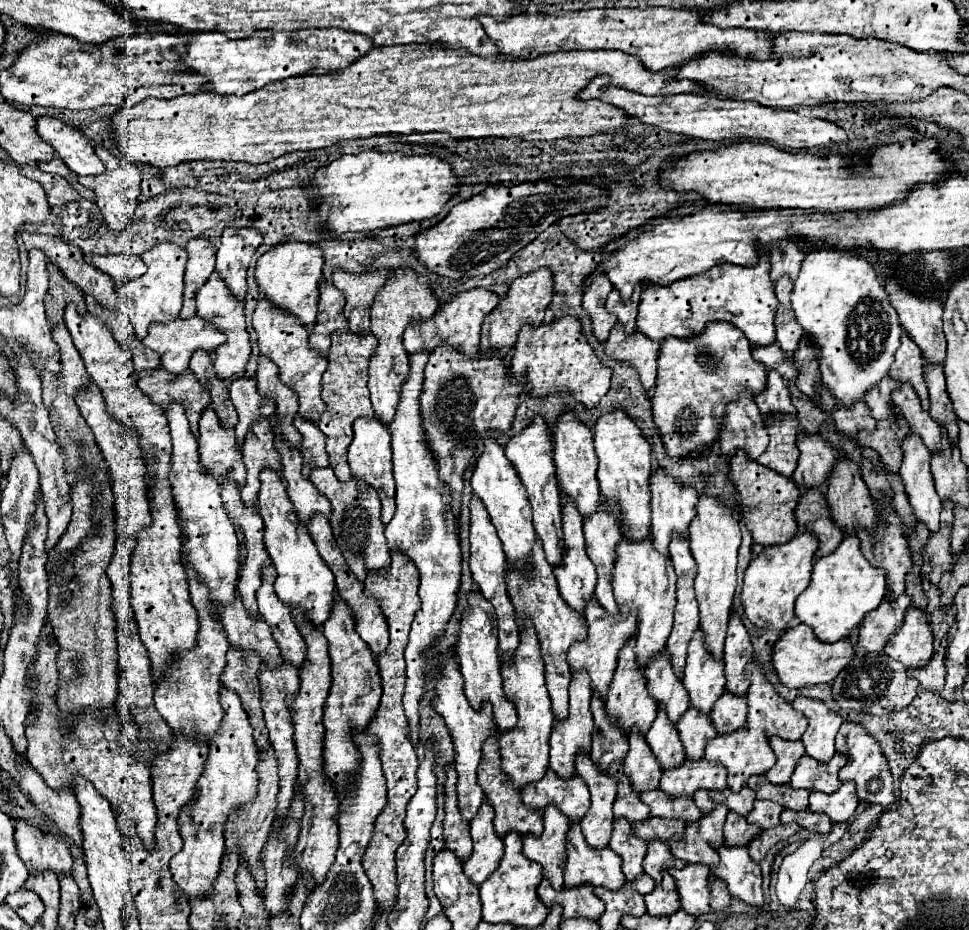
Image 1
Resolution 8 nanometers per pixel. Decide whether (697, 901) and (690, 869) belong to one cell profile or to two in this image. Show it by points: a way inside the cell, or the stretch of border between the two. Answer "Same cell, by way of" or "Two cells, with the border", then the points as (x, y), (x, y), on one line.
Same cell, by way of (688, 893)

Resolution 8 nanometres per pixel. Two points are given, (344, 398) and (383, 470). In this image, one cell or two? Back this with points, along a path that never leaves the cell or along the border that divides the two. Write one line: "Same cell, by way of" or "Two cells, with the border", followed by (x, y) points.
Two cells, with the border (352, 477), (352, 472), (349, 463), (347, 462), (347, 454), (349, 444), (351, 444), (351, 442), (353, 441), (353, 424), (360, 417), (374, 417)

